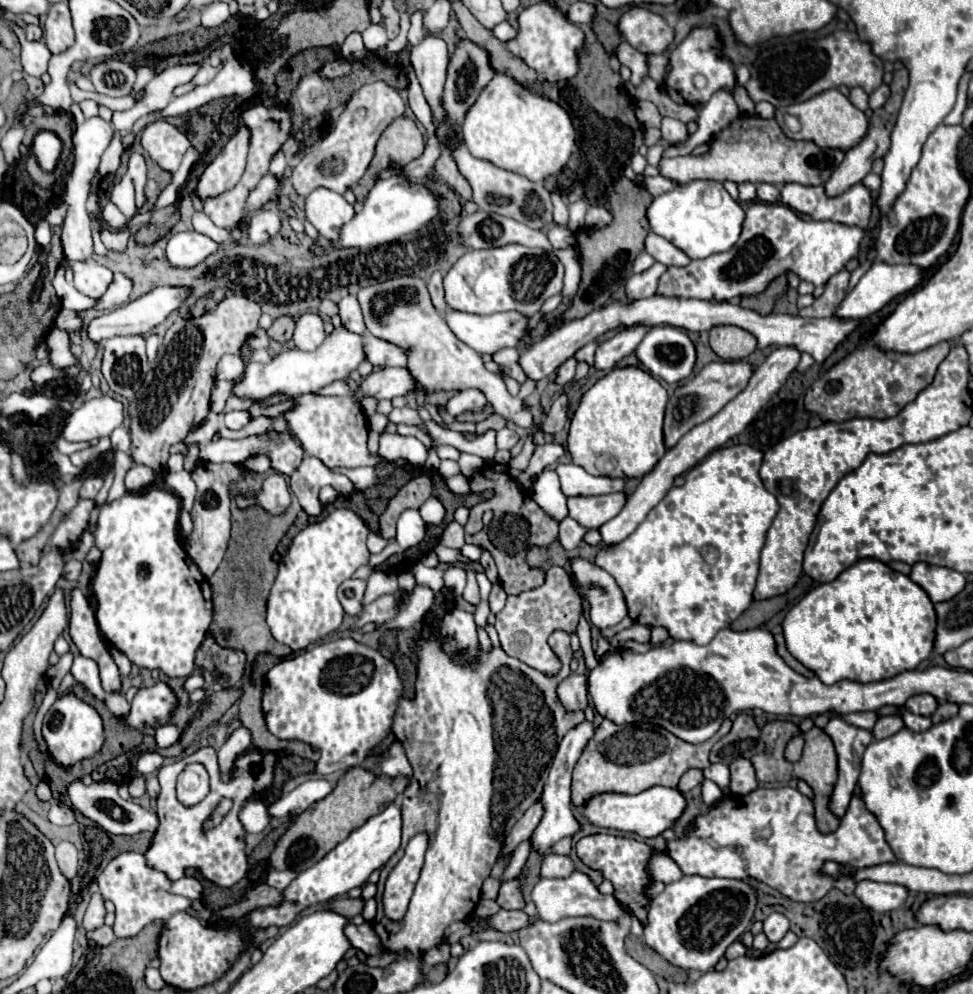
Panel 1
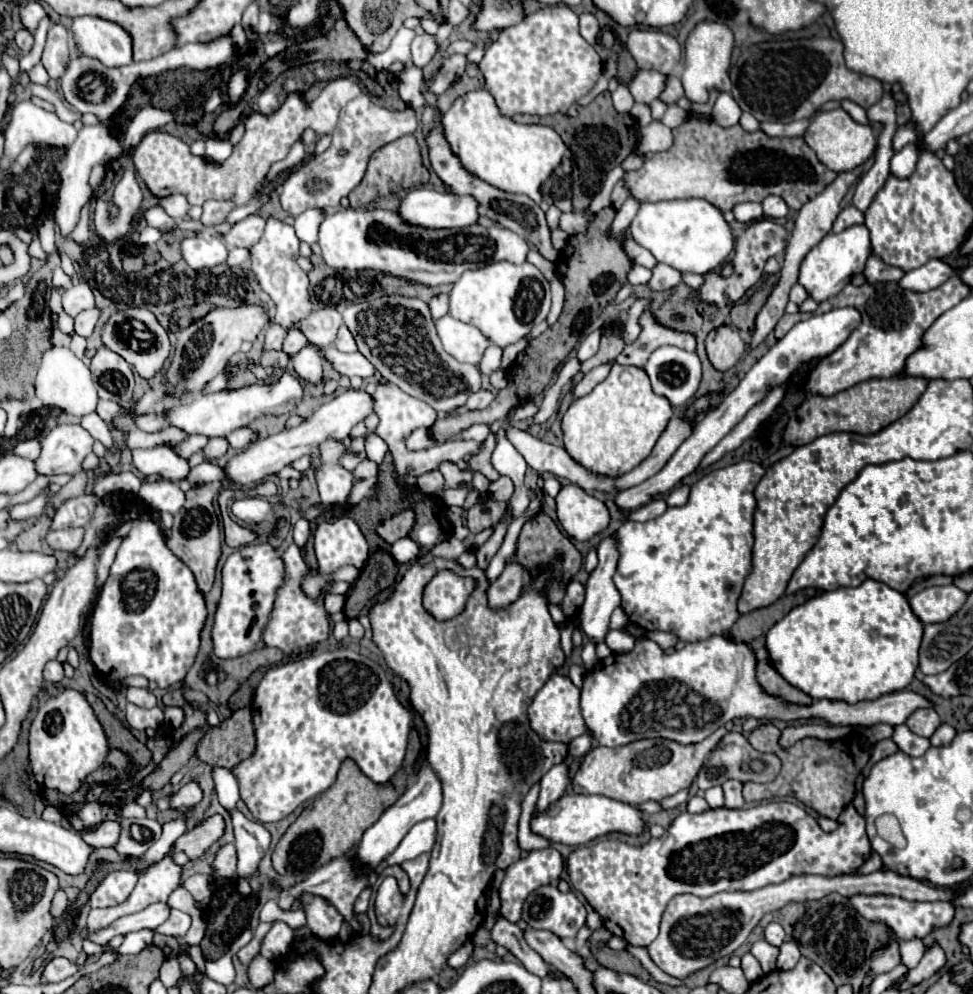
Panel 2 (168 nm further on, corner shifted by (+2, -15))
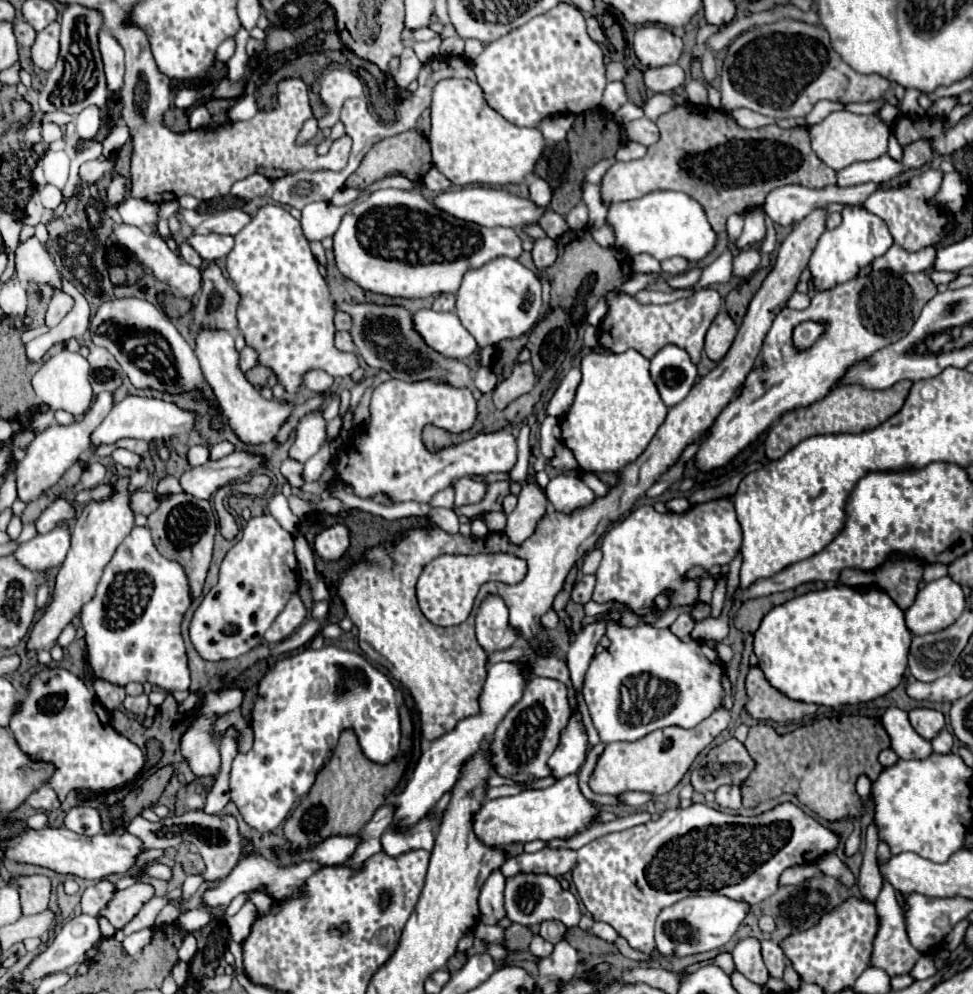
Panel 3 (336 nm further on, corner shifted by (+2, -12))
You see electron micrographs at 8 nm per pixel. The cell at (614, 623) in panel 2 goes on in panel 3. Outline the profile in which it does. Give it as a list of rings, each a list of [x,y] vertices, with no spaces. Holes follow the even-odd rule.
[[[607,625],[611,648],[595,654],[585,676],[585,704],[603,744],[639,740],[665,726],[693,728],[723,704],[723,662],[703,642],[683,642],[669,628]]]

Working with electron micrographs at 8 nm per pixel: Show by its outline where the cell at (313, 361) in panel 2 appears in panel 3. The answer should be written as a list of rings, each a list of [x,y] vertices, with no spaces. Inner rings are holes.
[[[313,370],[313,372],[305,374],[305,386],[313,392],[319,392],[319,394],[325,394],[333,386],[333,382],[335,382],[335,378],[329,376],[327,372],[321,372],[321,370]]]

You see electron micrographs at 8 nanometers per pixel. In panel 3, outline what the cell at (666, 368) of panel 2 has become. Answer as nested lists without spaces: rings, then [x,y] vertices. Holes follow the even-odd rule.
[[[665,346],[651,360],[651,378],[663,402],[671,408],[689,394],[697,380],[697,366],[689,360],[685,350],[677,346]]]

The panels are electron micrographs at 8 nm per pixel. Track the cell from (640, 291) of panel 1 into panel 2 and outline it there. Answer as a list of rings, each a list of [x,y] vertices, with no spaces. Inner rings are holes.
[[[659,263],[653,269],[653,277],[649,279],[647,287],[651,291],[667,291],[667,289],[679,285],[679,283],[681,283],[681,273],[677,269],[673,269],[673,267],[669,267],[669,265]]]

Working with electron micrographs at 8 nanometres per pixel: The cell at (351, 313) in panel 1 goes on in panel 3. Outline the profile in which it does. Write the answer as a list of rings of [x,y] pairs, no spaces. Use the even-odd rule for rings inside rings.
[[[337,332],[337,334],[335,334],[335,346],[337,346],[341,352],[355,352],[355,344],[353,344],[349,332]]]

